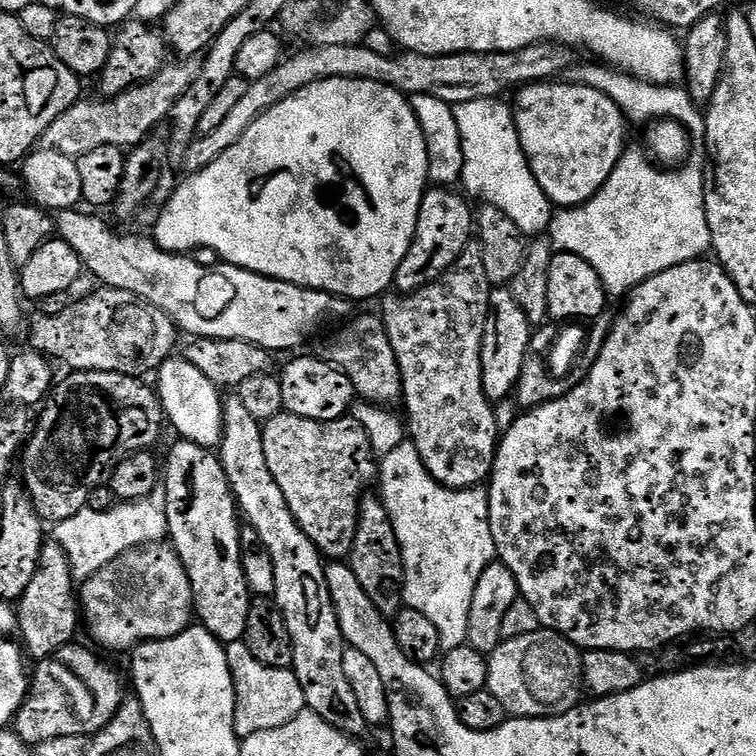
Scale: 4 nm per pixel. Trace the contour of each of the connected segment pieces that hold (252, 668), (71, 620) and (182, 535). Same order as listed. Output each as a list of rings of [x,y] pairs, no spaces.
[[[243,642],[229,643],[226,651],[232,684],[236,687],[237,736],[243,738],[262,730],[274,730],[305,711],[304,691],[291,668],[271,668],[258,662]]]
[[[53,540],[47,541],[40,556],[37,555],[32,582],[16,604],[18,634],[22,636],[23,647],[31,659],[49,659],[58,649],[77,639],[76,632],[82,618],[72,586],[72,569],[64,550]]]
[[[177,439],[176,445],[168,452],[168,461],[162,464],[162,492],[164,488],[164,516],[168,519],[168,532],[172,535],[170,541],[174,549],[179,567],[184,567],[184,572],[188,575],[188,580],[192,583],[192,600],[196,603],[196,612],[200,615],[199,623],[207,628],[217,640],[221,642],[232,642],[237,638],[243,637],[244,627],[248,621],[248,605],[250,603],[250,593],[248,583],[244,580],[244,567],[242,566],[242,554],[240,553],[240,529],[242,527],[242,516],[238,511],[236,497],[232,495],[232,487],[228,485],[228,479],[224,473],[224,467],[220,461],[219,455],[213,449],[203,448],[189,440]]]

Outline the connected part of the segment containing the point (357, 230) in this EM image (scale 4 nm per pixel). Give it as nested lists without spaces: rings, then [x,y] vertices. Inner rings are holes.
[[[319,80],[260,113],[257,120],[248,127],[246,134],[242,134],[242,138],[238,138],[238,142],[234,142],[234,146],[230,146],[230,150],[226,150],[222,158],[214,158],[214,162],[210,162],[206,170],[185,175],[174,190],[173,197],[159,209],[158,215],[166,221],[166,232],[178,234],[180,242],[188,246],[188,254],[190,246],[195,246],[197,250],[209,248],[210,251],[217,252],[228,263],[225,265],[233,269],[245,268],[248,272],[268,276],[271,280],[329,292],[332,296],[343,296],[349,302],[368,300],[371,296],[380,298],[389,291],[388,287],[393,287],[398,266],[402,258],[406,258],[408,247],[412,244],[414,224],[411,219],[403,220],[403,216],[414,218],[420,213],[421,193],[425,191],[429,181],[425,165],[426,156],[423,132],[416,120],[415,110],[409,104],[409,97],[399,88],[378,80]]]

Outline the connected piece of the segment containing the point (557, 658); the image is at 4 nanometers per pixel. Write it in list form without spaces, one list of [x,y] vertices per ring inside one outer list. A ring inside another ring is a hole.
[[[541,630],[522,634],[522,638],[503,639],[487,661],[486,690],[502,702],[509,717],[539,720],[541,716],[559,716],[581,695],[581,653],[557,632]]]

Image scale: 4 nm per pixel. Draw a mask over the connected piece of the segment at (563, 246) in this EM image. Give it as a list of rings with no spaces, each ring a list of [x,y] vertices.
[[[700,148],[698,151],[695,149],[680,167],[669,170],[661,170],[648,156],[642,160],[621,160],[603,186],[585,204],[557,211],[553,215],[547,239],[552,241],[556,252],[578,254],[578,258],[590,262],[608,294],[627,294],[662,270],[703,259],[712,249],[704,196],[705,165],[705,151]]]

